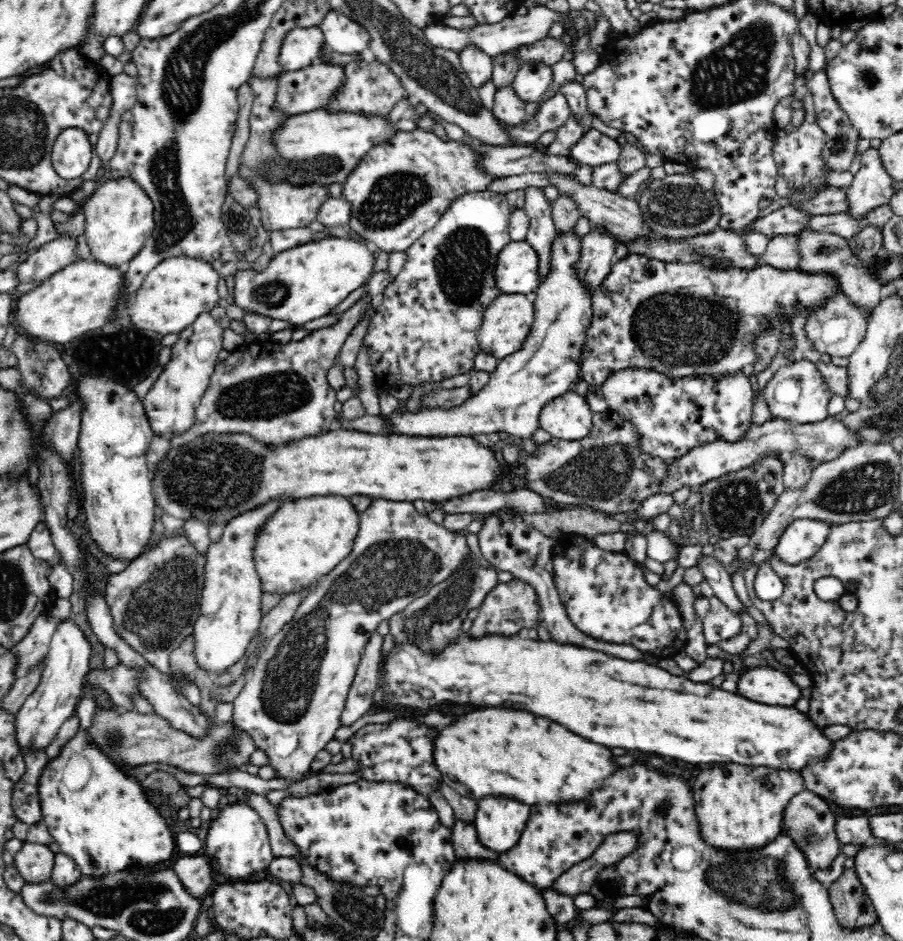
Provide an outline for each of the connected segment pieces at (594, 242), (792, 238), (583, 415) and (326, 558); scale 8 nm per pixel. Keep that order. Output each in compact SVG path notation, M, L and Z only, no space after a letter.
M592 229L580 240L580 262L576 264L578 277L584 279L588 289L594 292L610 274L612 258L618 241L606 231Z
M778 234L768 240L767 250L757 266L768 264L782 270L796 270L800 262L799 250L797 250L797 236L799 234Z
M568 390L544 406L539 416L539 427L554 438L580 440L592 430L592 414L586 396Z
M312 496L296 502L286 502L282 510L278 510L266 520L256 538L254 566L261 578L263 592L286 596L317 584L352 552L352 546L358 536L359 518L358 511L350 504L350 500L342 496Z

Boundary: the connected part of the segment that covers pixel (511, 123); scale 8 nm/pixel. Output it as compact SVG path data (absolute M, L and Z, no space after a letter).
M514 85L500 87L493 100L492 114L504 128L514 128L529 118L524 112L524 101L514 93Z

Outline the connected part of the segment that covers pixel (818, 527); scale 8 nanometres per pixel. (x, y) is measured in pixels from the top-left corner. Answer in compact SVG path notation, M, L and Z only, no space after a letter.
M802 518L794 520L780 536L773 555L788 564L799 563L820 550L830 531L831 526L824 521Z

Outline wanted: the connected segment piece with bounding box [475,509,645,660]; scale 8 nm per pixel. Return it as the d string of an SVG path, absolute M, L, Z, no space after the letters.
M504 509L496 513L475 513L477 519L484 521L481 530L477 533L479 547L486 562L502 572L510 572L514 578L523 580L534 587L539 599L540 620L545 624L545 628L552 634L556 642L562 644L576 644L576 646L588 646L596 650L604 650L608 654L614 654L618 658L628 658L628 660L643 660L644 652L628 644L616 644L612 642L600 641L592 638L576 628L570 622L570 617L566 613L561 602L560 595L554 585L552 573L546 570L546 562L553 558L553 548L556 540L542 534L534 525L524 521L522 514L510 509Z

